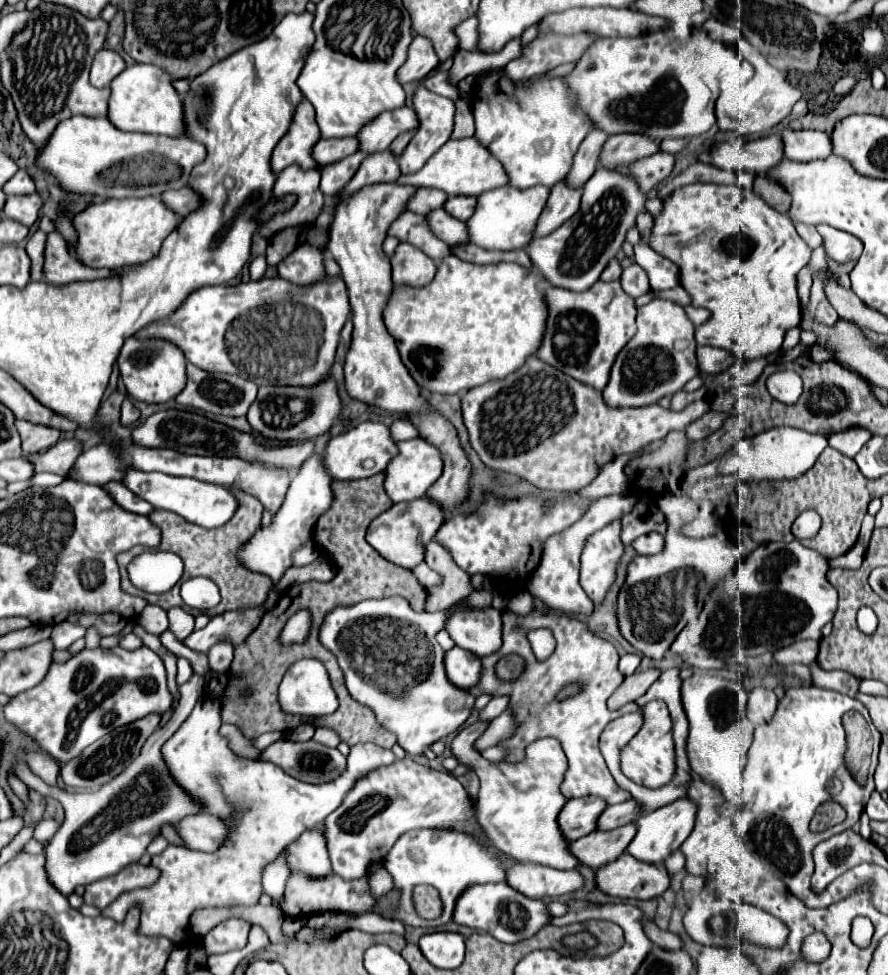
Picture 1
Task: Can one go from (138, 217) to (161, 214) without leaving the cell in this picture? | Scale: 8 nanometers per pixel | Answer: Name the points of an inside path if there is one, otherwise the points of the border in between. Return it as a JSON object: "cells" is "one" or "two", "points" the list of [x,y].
{"cells":"one","points":[[158,215]]}

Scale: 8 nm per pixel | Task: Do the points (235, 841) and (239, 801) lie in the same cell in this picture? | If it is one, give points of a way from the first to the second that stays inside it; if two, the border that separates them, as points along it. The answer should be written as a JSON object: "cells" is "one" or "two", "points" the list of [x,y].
{"cells":"one","points":[[236,821]]}

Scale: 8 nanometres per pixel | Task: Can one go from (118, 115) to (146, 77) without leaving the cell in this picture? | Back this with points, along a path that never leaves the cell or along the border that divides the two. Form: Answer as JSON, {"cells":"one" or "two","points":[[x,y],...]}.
{"cells":"one","points":[[120,114]]}

